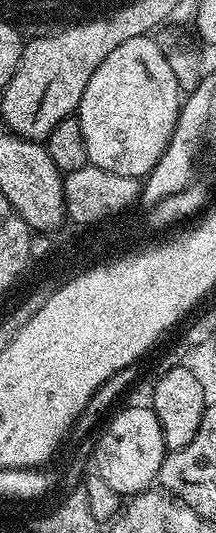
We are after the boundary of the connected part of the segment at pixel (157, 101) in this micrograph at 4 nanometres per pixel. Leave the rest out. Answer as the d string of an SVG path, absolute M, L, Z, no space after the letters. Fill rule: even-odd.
M152 37L132 38L119 44L119 48L95 68L91 80L87 80L87 88L83 88L83 100L77 106L75 117L83 132L88 165L120 176L144 179L155 168L172 138L182 101L183 91L177 84L175 72Z

